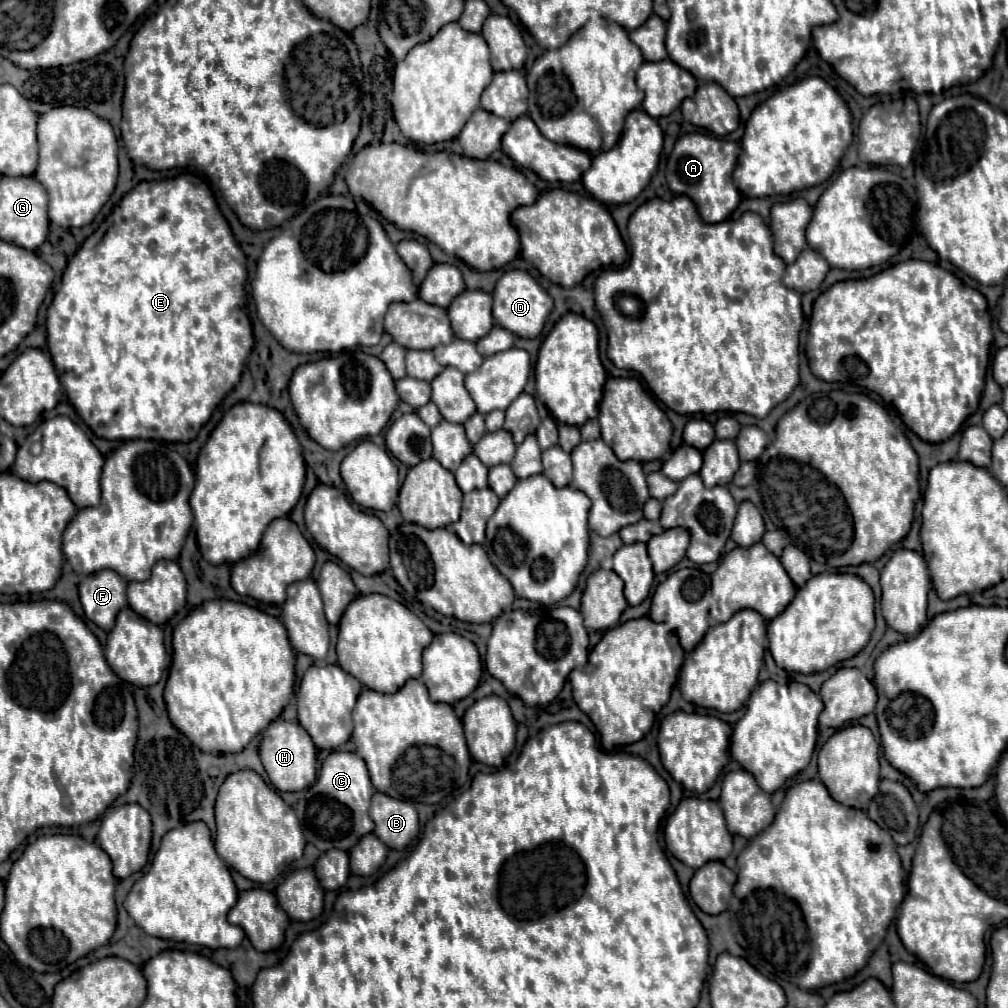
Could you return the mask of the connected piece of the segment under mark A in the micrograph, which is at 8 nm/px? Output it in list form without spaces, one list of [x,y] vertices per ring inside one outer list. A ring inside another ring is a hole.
[[[688,133],[676,141],[668,157],[666,163],[668,187],[676,195],[690,197],[696,203],[696,209],[704,223],[726,221],[726,217],[732,215],[732,211],[740,203],[740,193],[732,183],[732,171],[738,155],[740,155],[740,147],[732,141],[702,133]]]

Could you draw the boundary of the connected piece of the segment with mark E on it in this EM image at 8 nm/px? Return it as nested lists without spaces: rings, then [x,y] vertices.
[[[184,173],[172,179],[140,183],[130,193],[122,197],[116,205],[112,215],[92,233],[76,255],[70,259],[64,275],[62,285],[54,295],[54,301],[46,315],[46,329],[48,329],[48,351],[52,355],[54,367],[58,375],[72,375],[60,377],[62,387],[84,419],[84,423],[104,439],[162,439],[174,443],[188,443],[192,441],[200,427],[210,419],[214,407],[236,387],[242,375],[242,365],[248,353],[252,351],[254,337],[252,325],[248,315],[245,315],[246,302],[244,286],[246,284],[246,257],[234,245],[230,227],[226,219],[218,213],[210,187],[196,175]]]

